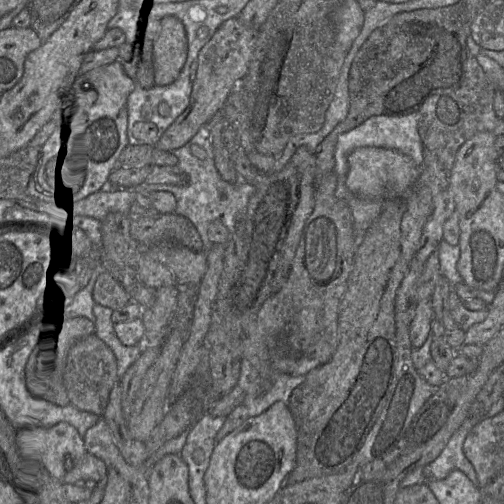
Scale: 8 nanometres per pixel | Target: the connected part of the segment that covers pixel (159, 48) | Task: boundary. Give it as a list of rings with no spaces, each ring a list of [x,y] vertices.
[[[166,15],[156,45],[155,85],[166,86],[179,77],[187,59],[187,50],[183,23],[172,15]]]

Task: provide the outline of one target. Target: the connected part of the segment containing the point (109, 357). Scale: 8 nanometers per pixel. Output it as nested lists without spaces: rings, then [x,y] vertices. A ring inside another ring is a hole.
[[[95,333],[85,336],[67,350],[62,365],[62,379],[70,403],[74,407],[102,416],[110,391],[119,382],[115,355]]]

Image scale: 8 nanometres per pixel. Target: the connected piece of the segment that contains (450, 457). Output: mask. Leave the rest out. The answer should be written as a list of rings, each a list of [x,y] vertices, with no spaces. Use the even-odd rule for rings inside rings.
[[[471,415],[451,436],[440,455],[431,463],[423,467],[426,480],[441,480],[446,478],[455,469],[461,470],[478,487],[478,478],[472,463],[463,451],[464,441],[470,430],[481,420],[482,415]]]

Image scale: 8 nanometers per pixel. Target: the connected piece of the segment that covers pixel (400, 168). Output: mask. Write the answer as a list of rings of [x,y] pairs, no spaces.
[[[359,147],[348,158],[349,170],[345,185],[350,192],[365,198],[391,199],[396,192],[406,191],[417,180],[420,166],[407,155],[382,147]]]

